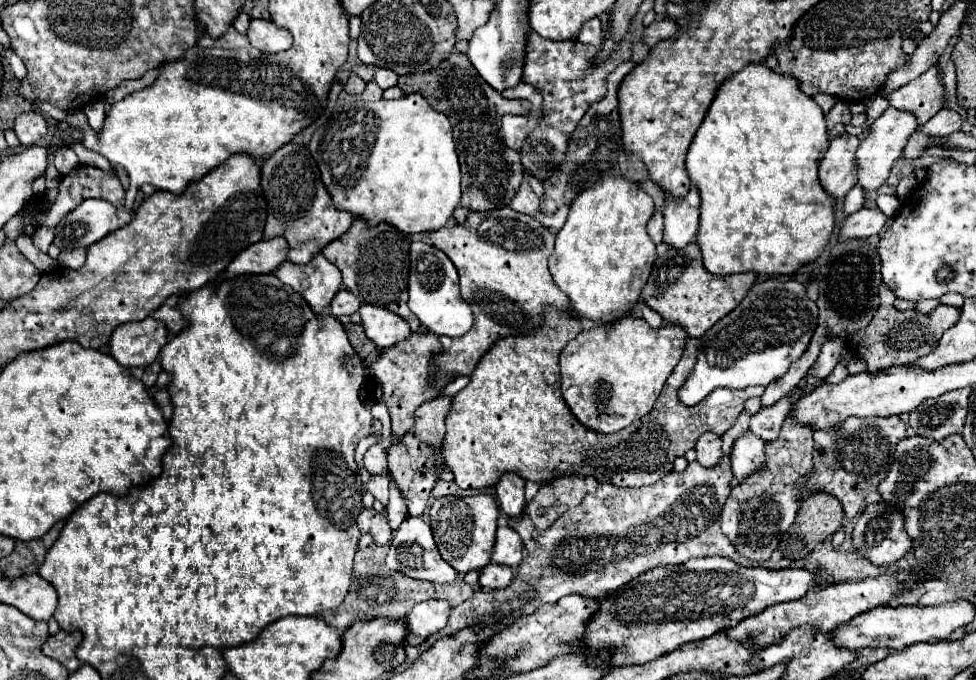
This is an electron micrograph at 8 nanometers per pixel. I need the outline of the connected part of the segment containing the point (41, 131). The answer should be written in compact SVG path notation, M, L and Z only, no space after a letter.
M22 112L14 120L14 132L16 132L20 144L32 146L32 144L38 144L46 136L48 126L46 126L46 120L42 114Z

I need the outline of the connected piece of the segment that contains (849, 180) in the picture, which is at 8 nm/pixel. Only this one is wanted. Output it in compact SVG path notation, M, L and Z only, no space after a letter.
M838 136L830 142L830 148L820 162L820 184L834 200L844 198L856 186L854 152L858 144L860 140L856 136Z

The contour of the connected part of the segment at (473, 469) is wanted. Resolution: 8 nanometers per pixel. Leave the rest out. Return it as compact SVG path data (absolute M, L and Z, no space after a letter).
M544 306L542 314L544 322L534 334L498 338L474 368L470 384L452 398L442 454L454 474L454 482L464 490L494 486L504 472L516 472L532 482L580 474L606 478L616 486L654 484L672 470L674 458L694 448L700 434L714 432L722 436L734 426L744 410L744 402L764 392L764 386L742 390L716 388L696 406L684 406L678 390L690 376L700 348L700 338L688 338L684 356L672 370L648 416L614 434L590 430L574 418L560 392L558 356L582 332L580 320L556 306Z

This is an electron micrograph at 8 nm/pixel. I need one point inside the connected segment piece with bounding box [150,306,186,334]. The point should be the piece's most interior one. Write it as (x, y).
(170, 316)

